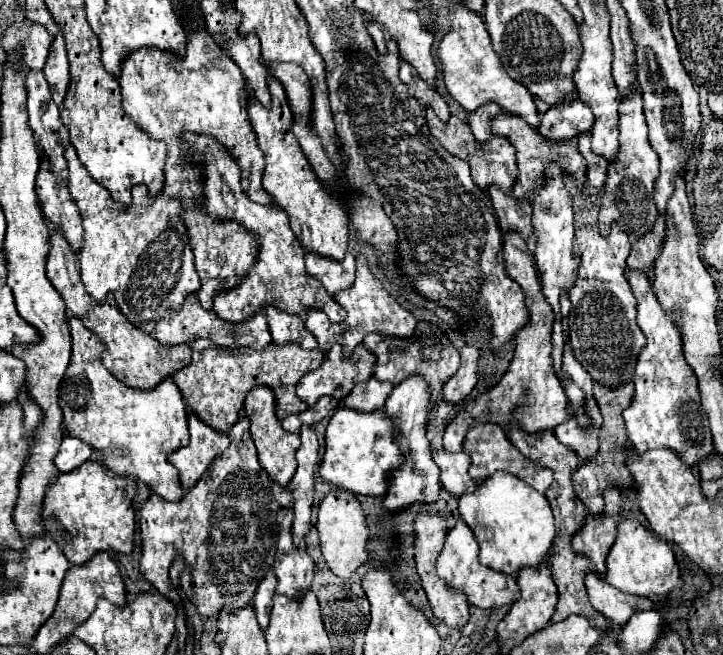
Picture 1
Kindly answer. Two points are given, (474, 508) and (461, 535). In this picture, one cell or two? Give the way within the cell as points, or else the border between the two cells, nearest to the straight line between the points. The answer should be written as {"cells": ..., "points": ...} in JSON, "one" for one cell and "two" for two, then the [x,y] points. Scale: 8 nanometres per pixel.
{"cells":"two","points":[[461,519],[472,529],[476,537],[479,546],[478,558],[480,564],[487,566],[489,569],[496,570],[496,572],[516,577]]}

